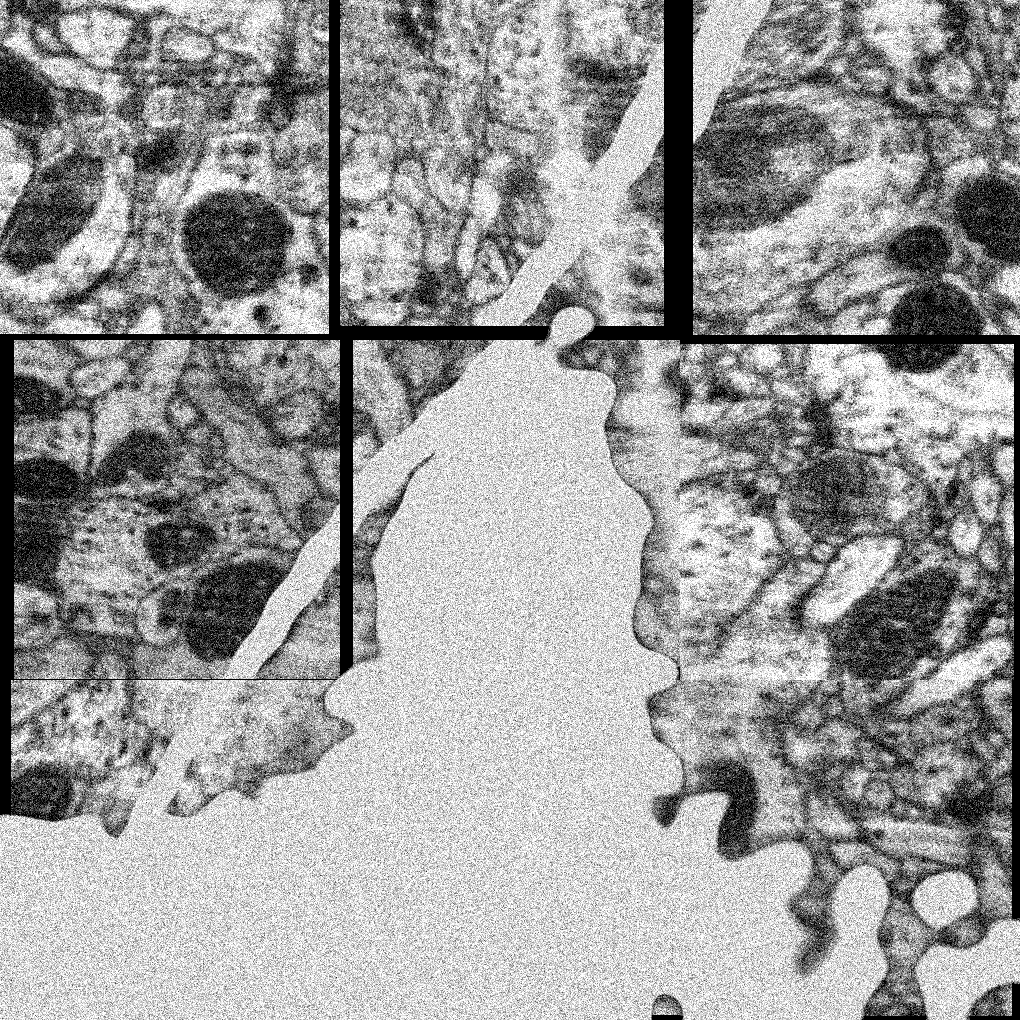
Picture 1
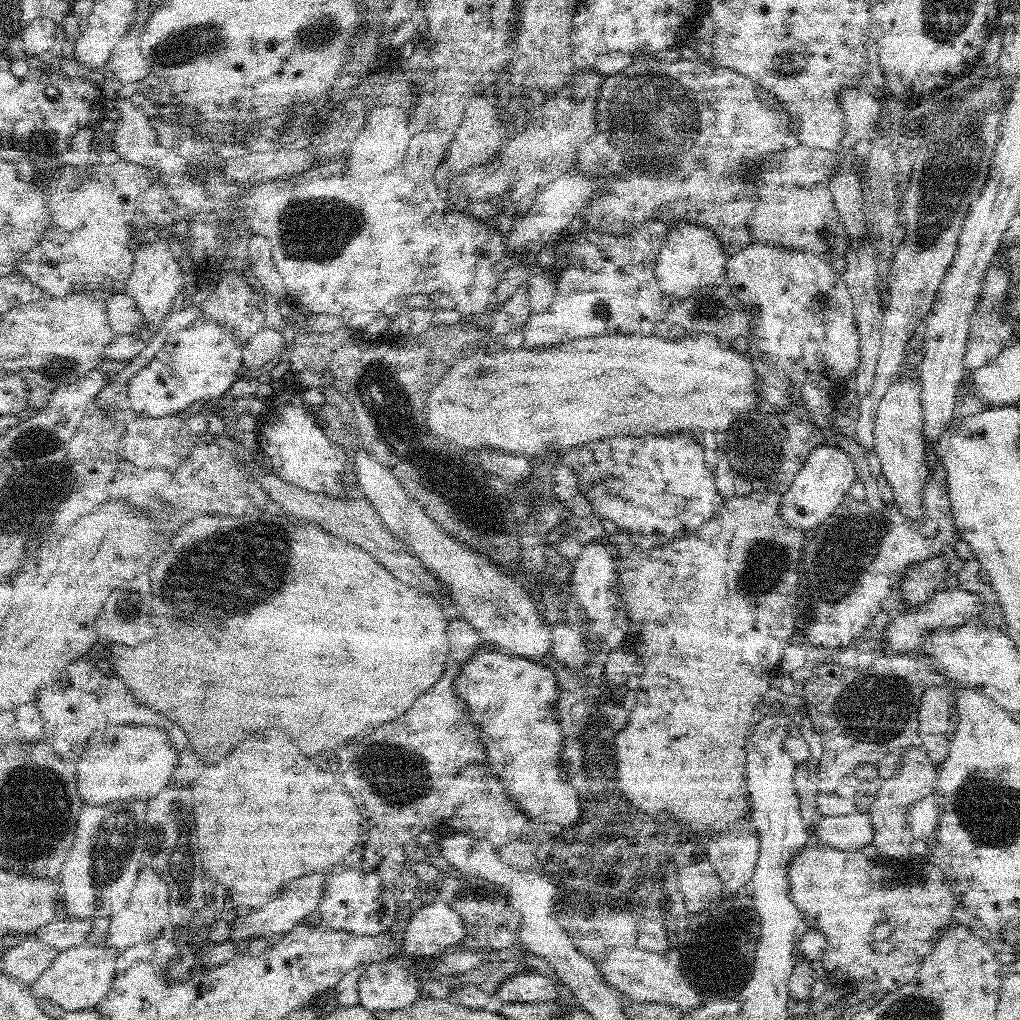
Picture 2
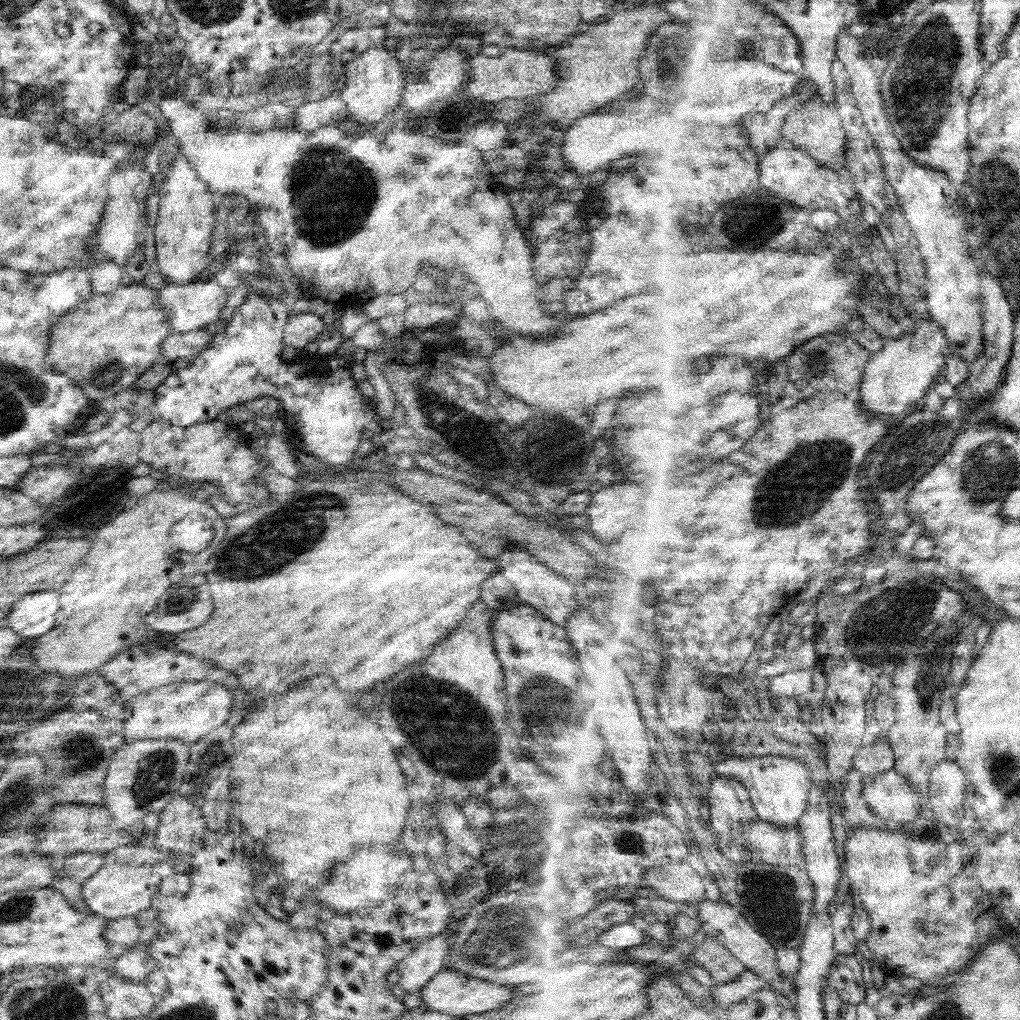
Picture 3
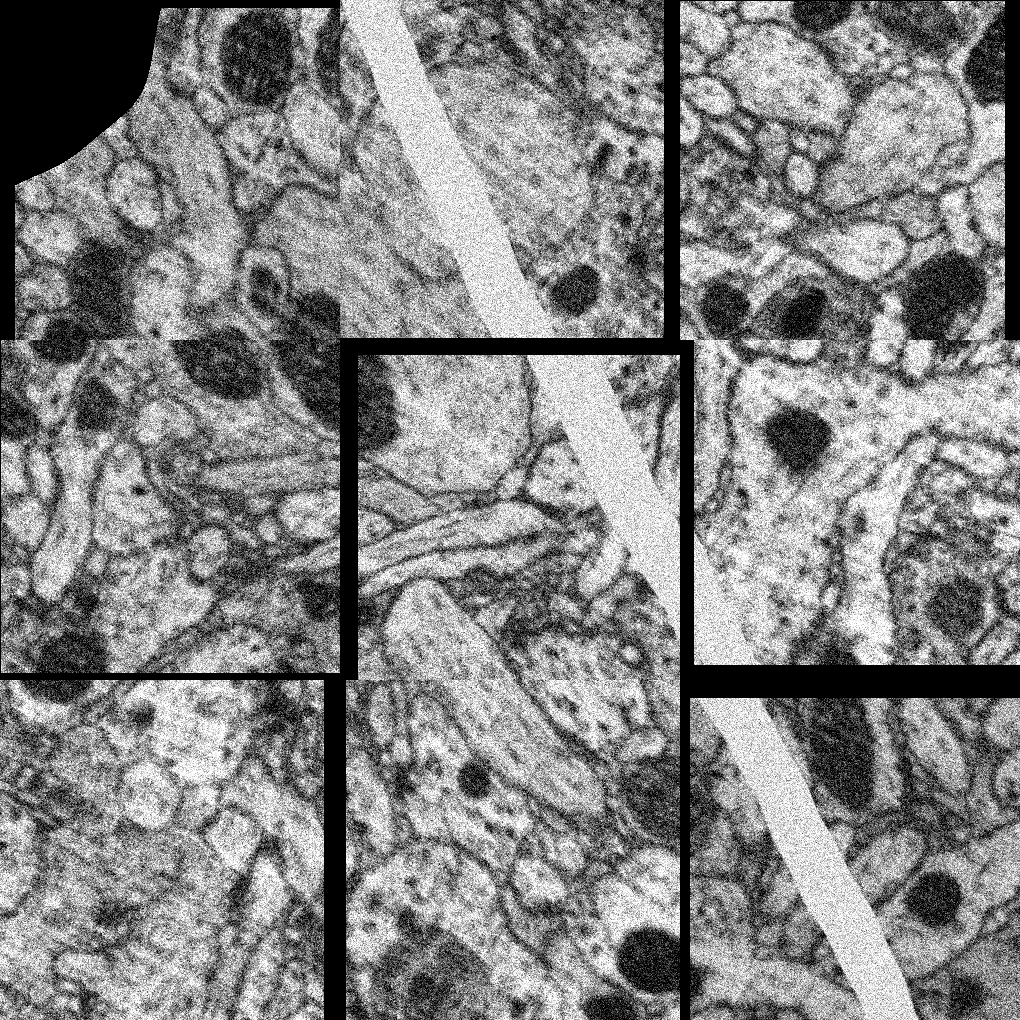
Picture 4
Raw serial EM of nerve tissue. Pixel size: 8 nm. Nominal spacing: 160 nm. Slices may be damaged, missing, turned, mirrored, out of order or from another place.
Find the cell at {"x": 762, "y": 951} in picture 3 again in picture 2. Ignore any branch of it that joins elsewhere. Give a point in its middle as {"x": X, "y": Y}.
{"x": 647, "y": 976}

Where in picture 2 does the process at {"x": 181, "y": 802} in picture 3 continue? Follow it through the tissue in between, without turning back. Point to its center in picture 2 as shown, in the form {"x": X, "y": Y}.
{"x": 147, "y": 909}

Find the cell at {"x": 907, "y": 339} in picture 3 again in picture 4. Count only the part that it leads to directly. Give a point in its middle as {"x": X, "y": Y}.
{"x": 740, "y": 787}

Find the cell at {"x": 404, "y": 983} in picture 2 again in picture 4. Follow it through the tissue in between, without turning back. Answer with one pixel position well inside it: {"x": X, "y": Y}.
{"x": 714, "y": 98}

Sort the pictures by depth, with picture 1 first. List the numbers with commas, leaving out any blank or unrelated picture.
1, 4, 2, 3

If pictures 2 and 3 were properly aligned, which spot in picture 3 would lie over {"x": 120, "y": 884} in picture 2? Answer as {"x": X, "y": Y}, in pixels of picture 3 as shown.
{"x": 153, "y": 821}

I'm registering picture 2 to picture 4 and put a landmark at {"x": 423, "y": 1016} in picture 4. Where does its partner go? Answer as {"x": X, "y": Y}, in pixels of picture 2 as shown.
{"x": 659, "y": 99}

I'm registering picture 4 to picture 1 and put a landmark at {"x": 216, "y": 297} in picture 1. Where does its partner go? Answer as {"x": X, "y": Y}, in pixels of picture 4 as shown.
{"x": 93, "y": 607}

